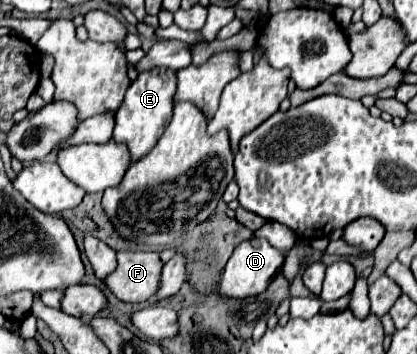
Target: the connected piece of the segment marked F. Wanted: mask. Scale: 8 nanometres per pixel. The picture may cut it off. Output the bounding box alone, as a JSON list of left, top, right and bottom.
[103,251,163,303]

